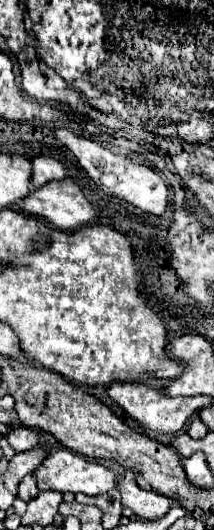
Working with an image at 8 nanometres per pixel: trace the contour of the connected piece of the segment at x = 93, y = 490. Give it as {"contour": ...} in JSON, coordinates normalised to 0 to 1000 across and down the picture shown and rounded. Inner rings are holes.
{"contour":[[[322,847],[238,851],[201,866],[201,874],[164,885],[154,896],[164,896],[182,926],[276,926],[276,930],[332,926],[332,930],[397,930],[397,934],[472,934],[537,919],[537,896],[500,881],[407,870],[388,858],[332,855]]]}

